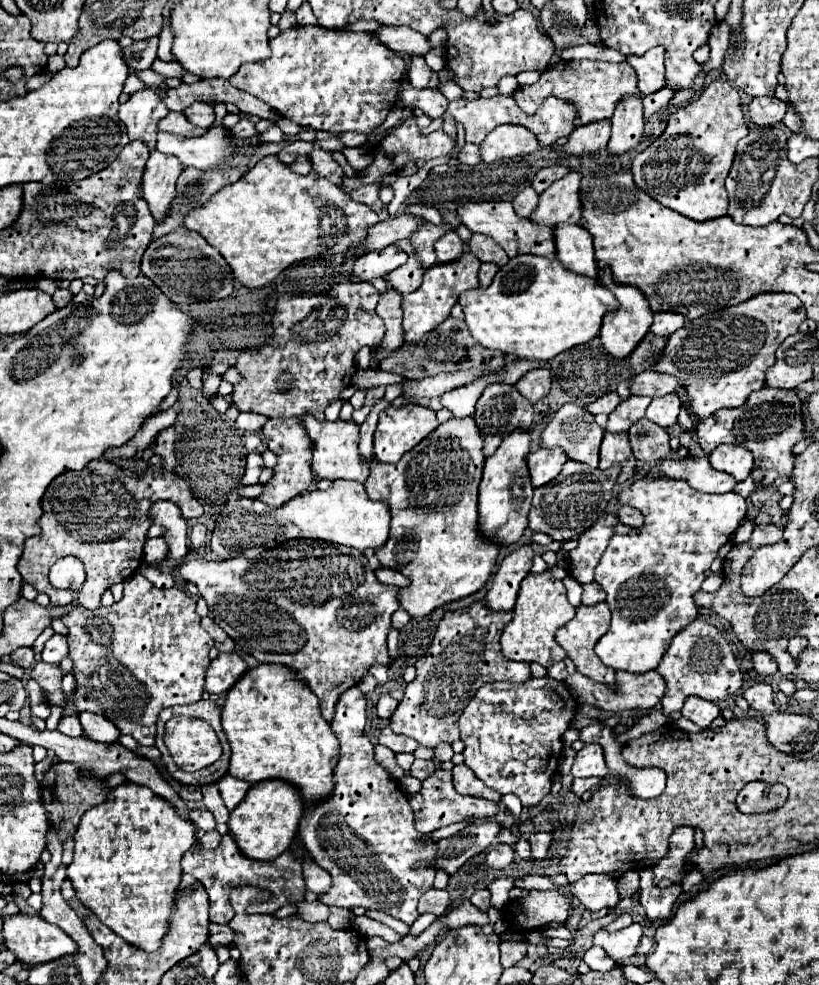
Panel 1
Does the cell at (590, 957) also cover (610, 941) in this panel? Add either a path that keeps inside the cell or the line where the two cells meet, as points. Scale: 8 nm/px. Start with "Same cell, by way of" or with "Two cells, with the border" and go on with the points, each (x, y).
Two cells, with the border (594, 945), (602, 947), (606, 951), (606, 954), (612, 960), (615, 960), (618, 964)

